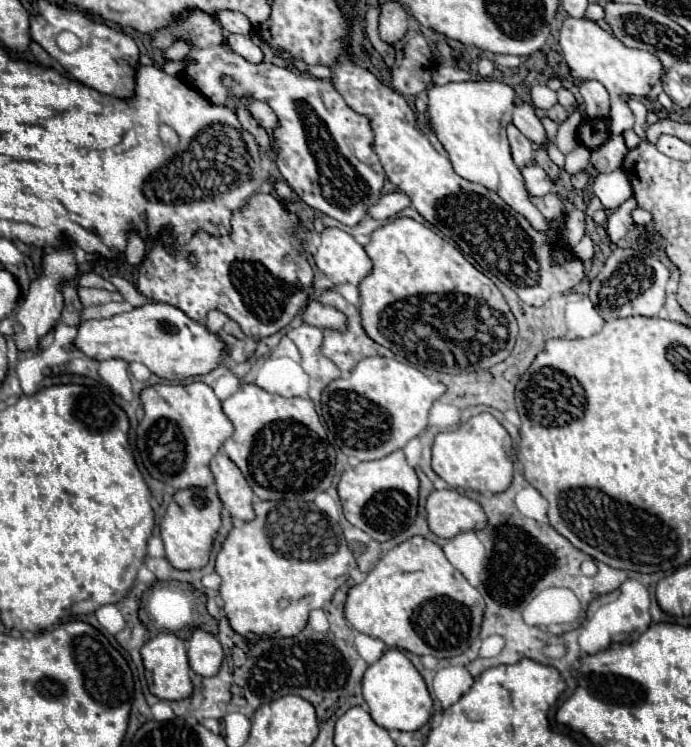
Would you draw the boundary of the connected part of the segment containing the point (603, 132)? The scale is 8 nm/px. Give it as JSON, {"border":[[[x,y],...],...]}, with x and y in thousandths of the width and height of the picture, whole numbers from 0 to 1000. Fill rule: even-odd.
{"border":[[[848,158],[836,169],[836,187],[851,198],[851,201],[865,201],[883,187],[883,174],[880,174],[880,161],[877,158]]]}

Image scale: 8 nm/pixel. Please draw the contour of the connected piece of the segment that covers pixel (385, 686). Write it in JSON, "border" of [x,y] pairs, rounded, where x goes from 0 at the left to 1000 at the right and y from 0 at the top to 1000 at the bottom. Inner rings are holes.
{"border":[[[559,870],[547,886],[533,892],[524,908],[524,932],[533,942],[538,964],[559,977],[605,977],[622,961],[625,934],[616,916],[596,886],[579,870]]]}

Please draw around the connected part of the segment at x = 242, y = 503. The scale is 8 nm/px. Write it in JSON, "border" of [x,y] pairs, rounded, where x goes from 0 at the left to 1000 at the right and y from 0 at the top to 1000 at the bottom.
{"border":[[[313,608],[304,616],[304,629],[310,635],[310,645],[313,645],[321,677],[336,688],[336,693],[350,696],[350,699],[365,696],[368,659],[362,656],[344,624],[327,608]]]}

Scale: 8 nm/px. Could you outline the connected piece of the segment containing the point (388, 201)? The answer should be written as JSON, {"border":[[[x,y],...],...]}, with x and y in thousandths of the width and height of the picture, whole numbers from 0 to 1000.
{"border":[[[564,257],[556,260],[538,278],[535,278],[535,289],[544,295],[562,295],[570,292],[579,281],[593,276],[593,265],[585,257]]]}

